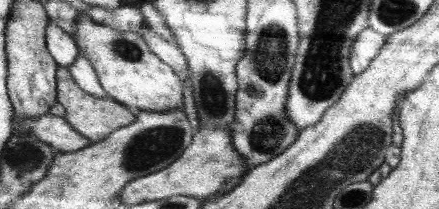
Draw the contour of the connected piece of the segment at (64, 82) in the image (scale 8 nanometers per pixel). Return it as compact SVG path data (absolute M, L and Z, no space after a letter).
M59 66L57 72L57 97L66 110L64 119L70 121L73 127L86 136L93 143L106 139L113 131L118 128L127 126L134 122L137 116L129 111L125 105L118 103L109 96L99 98L86 93L82 88L79 88L78 83L71 76L68 67Z

